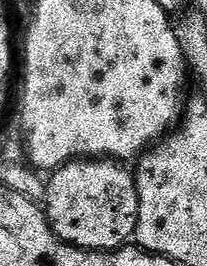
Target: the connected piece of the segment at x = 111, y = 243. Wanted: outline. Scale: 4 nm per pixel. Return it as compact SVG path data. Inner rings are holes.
M115 160L67 162L45 182L47 222L60 242L83 250L124 249L134 239L138 207L134 173Z

